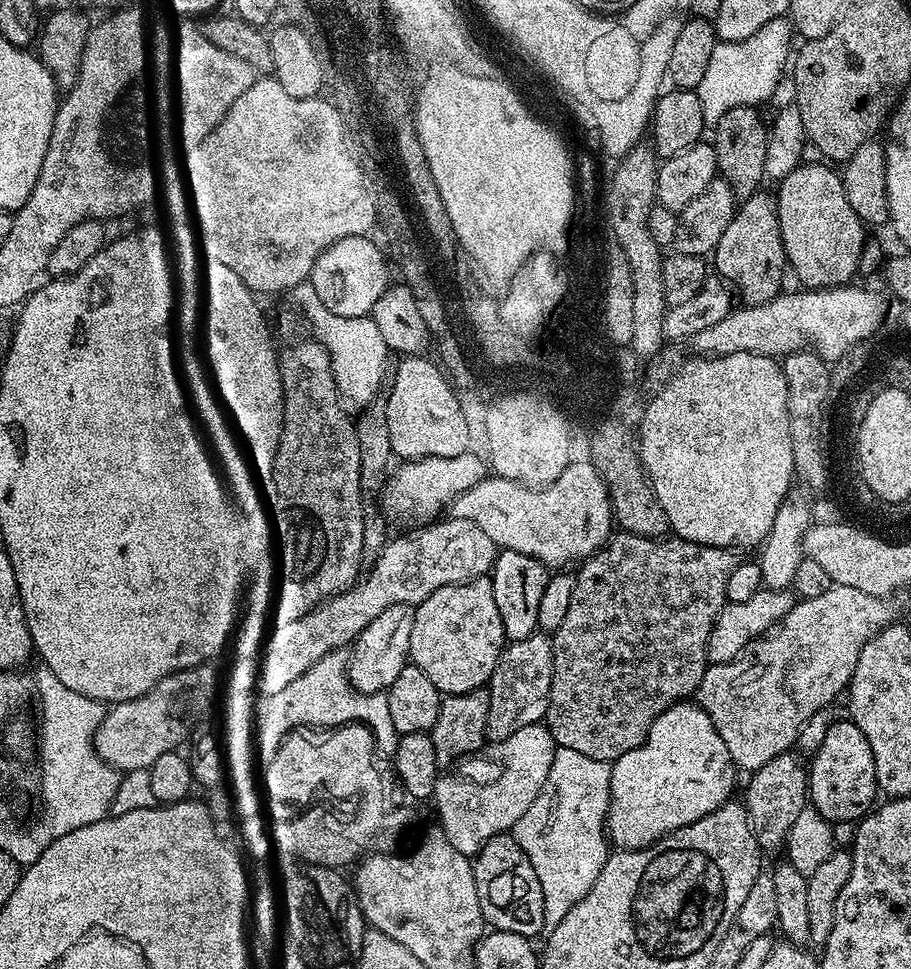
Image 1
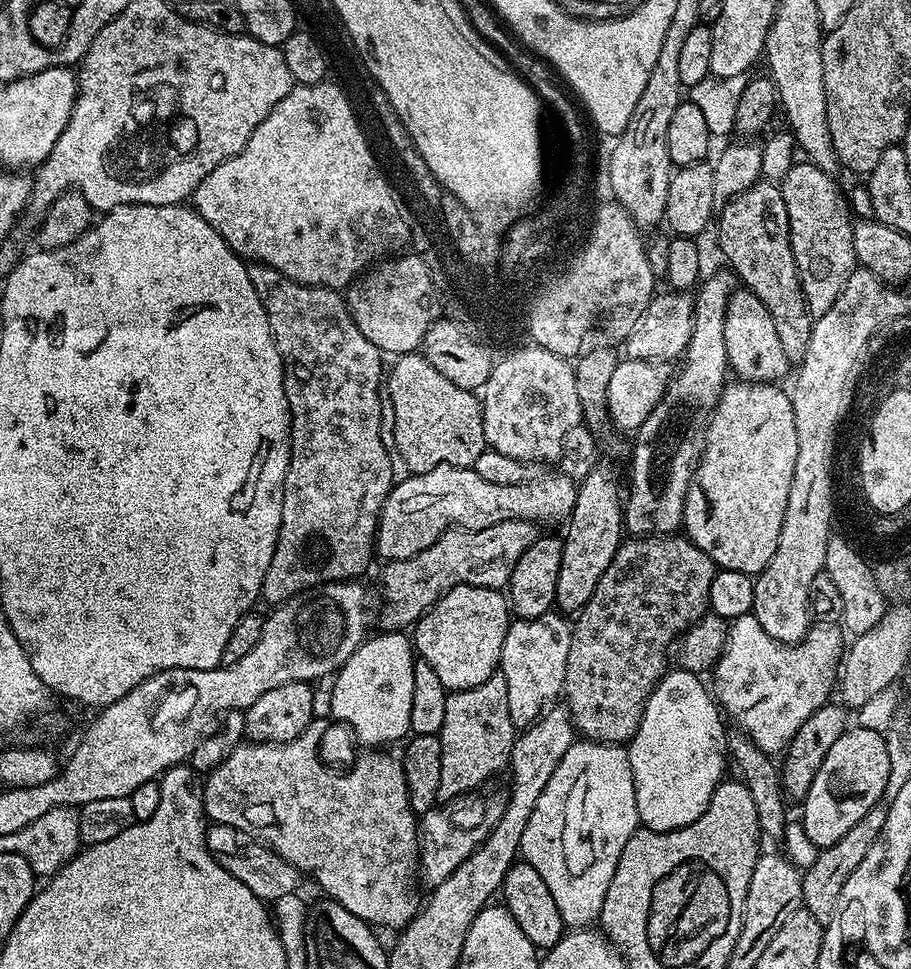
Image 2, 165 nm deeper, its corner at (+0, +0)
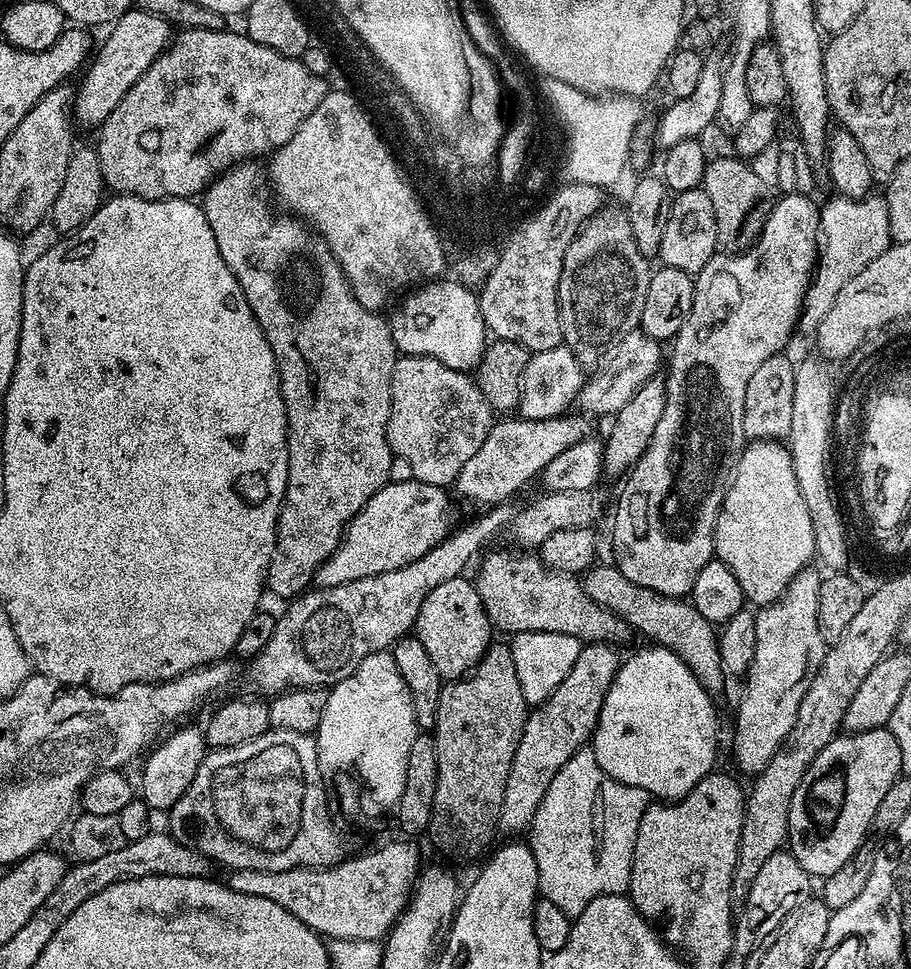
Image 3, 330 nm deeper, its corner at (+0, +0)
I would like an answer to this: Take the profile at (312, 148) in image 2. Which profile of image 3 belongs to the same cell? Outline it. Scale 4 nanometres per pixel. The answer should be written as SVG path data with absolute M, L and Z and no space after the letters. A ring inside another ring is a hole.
M329 90L322 98L322 102L318 102L316 109L300 123L294 138L290 138L290 142L286 142L281 148L271 153L272 172L270 168L270 180L274 185L274 196L276 192L277 198L288 207L285 209L291 215L303 221L303 223L311 226L316 235L327 244L328 249L335 256L338 266L343 270L344 277L348 279L348 286L352 289L352 297L362 306L366 306L366 310L379 313L381 311L380 308L386 307L396 295L399 297L401 293L411 289L413 286L423 285L425 282L431 282L445 275L444 244L440 241L440 236L436 233L435 226L428 221L428 218L430 218L429 213L426 211L425 205L418 199L413 185L406 179L397 157L392 152L391 154L388 153L390 148L386 143L385 137L378 131L376 124L373 123L373 119L362 107L360 100L351 91L348 92Z

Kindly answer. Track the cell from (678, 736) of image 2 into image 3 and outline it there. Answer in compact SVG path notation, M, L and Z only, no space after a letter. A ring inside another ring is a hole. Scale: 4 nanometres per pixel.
M659 646L647 647L621 663L602 702L590 747L594 758L598 758L598 766L602 766L610 778L638 786L657 801L671 802L690 794L690 790L717 767L716 708L712 705L713 697L673 652Z

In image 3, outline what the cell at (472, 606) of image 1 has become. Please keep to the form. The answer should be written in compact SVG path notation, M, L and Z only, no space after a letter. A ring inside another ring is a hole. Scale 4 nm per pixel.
M455 576L434 586L434 590L426 594L426 602L422 602L422 610L418 610L414 635L430 654L434 670L438 670L440 677L449 681L476 667L488 645L493 643L494 629L482 606L482 598L478 598L475 583L464 576Z

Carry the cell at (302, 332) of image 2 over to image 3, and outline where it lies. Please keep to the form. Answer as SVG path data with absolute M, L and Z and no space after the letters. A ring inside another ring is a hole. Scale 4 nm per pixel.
M241 162L232 165L227 172L221 172L211 184L208 185L206 191L202 196L202 207L206 214L206 222L210 222L210 230L214 230L214 242L218 242L218 251L222 253L222 262L226 262L226 266L230 266L230 270L234 274L234 278L238 278L238 286L242 286L242 294L246 294L246 302L250 302L250 310L254 314L254 318L258 322L258 326L262 326L262 334L266 334L266 338L270 342L270 346L274 350L274 358L276 359L276 368L280 372L280 393L284 399L284 409L286 410L286 418L288 419L288 481L286 482L286 490L284 491L284 501L280 504L280 516L276 520L276 545L274 546L274 554L270 558L270 566L268 567L268 579L266 581L267 591L273 592L276 596L288 596L287 598L295 598L305 591L315 581L316 571L321 568L327 562L332 559L334 553L338 550L341 540L344 539L344 530L347 528L348 523L356 517L356 515L363 510L366 506L366 502L370 498L374 498L374 494L378 490L382 490L384 485L389 483L390 477L388 476L392 472L392 463L394 463L394 457L392 454L392 447L388 445L388 419L390 418L390 406L392 405L392 375L394 374L394 366L398 359L398 353L396 351L396 343L392 341L392 329L387 323L384 324L379 319L381 318L377 313L366 310L366 306L362 306L355 298L352 297L352 289L348 286L348 279L344 277L343 270L338 266L335 256L333 256L327 244L316 235L315 231L309 225L298 222L297 217L291 214L283 214L279 216L278 213L272 212L272 208L268 205L268 196L270 192L270 180L264 172L259 168L259 163L256 162Z

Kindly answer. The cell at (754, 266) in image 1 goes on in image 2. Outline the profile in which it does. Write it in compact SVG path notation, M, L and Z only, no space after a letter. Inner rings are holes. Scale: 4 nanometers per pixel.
M733 291L724 305L724 355L731 375L749 384L780 382L790 372L790 365L782 351L778 330L774 330L774 318L770 318L770 310L754 293L739 291Z

